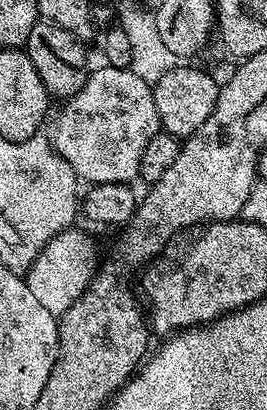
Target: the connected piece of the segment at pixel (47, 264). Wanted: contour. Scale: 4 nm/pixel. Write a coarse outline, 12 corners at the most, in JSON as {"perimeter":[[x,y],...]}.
{"perimeter":[[83,231],[57,233],[25,272],[53,316],[69,309],[96,274]]}

